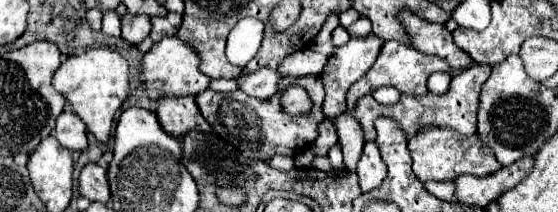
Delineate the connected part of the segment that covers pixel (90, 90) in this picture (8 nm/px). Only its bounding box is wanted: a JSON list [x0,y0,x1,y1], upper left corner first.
[53,48,131,142]

